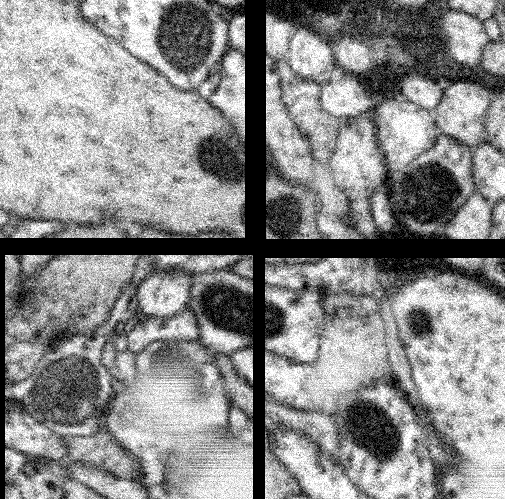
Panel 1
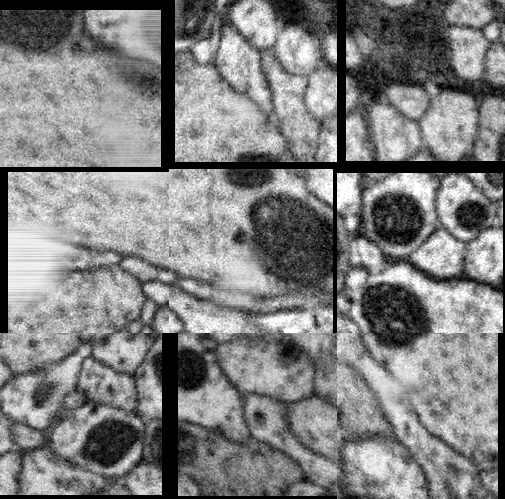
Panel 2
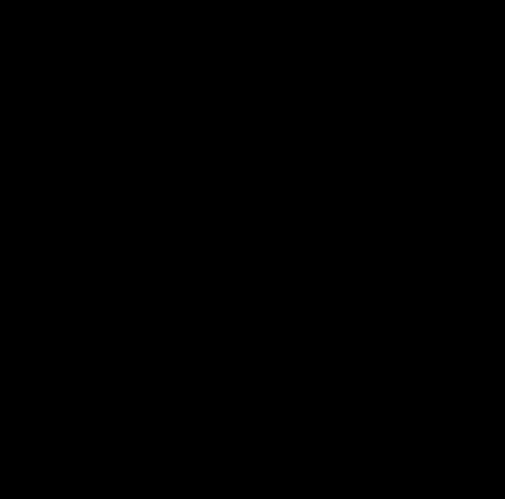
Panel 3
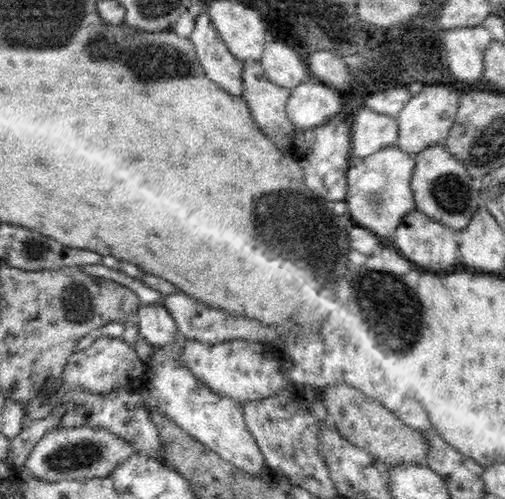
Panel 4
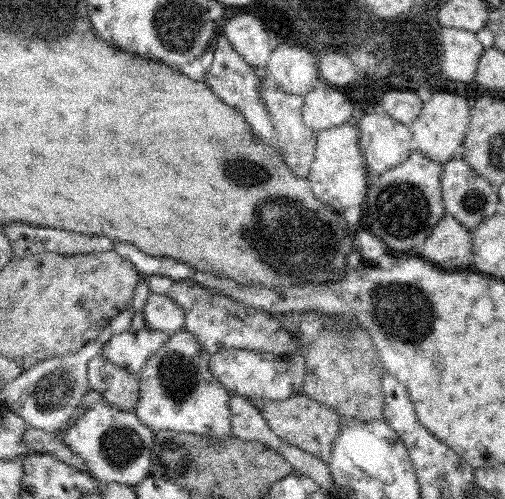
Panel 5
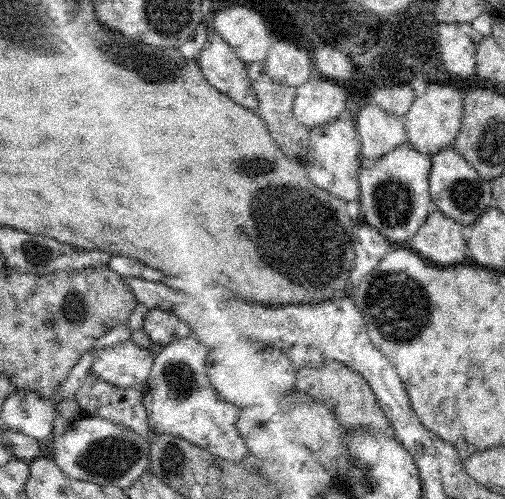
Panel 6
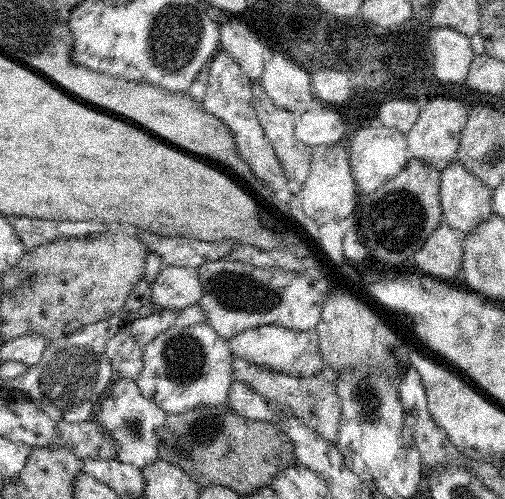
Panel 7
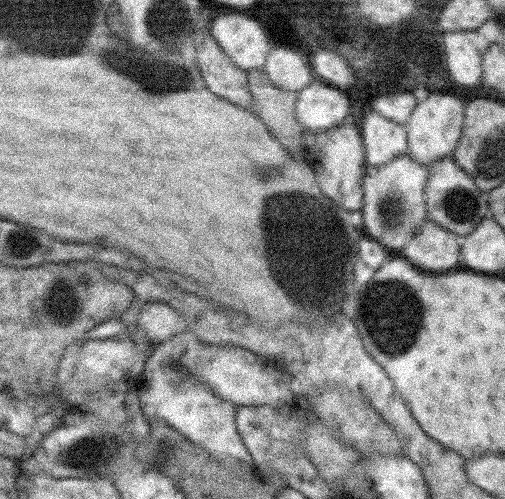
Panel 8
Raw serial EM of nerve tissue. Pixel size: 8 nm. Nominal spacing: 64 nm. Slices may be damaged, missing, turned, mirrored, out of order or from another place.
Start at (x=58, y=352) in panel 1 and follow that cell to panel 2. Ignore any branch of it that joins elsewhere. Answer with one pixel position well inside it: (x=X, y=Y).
(x=37, y=398)

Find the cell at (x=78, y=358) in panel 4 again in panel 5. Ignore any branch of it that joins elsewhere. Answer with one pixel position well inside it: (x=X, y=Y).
(x=131, y=349)

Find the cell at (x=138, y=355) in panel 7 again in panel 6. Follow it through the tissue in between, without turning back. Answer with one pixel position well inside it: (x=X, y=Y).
(x=100, y=398)

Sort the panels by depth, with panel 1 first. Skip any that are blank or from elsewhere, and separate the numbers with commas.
1, 7, 5, 2, 6, 8, 4

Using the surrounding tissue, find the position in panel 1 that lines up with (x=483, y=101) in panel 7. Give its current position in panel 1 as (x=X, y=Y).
(x=504, y=85)

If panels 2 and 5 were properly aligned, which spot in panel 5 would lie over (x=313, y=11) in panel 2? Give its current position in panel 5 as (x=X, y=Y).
(x=308, y=33)

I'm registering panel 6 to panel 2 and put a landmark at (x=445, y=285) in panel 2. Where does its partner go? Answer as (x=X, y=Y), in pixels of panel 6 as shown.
(x=451, y=271)

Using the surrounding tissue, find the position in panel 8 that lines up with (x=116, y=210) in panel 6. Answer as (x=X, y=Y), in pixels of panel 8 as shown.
(x=112, y=201)

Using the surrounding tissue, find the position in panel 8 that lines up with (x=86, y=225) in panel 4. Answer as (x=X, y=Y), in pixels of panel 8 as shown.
(x=74, y=215)

